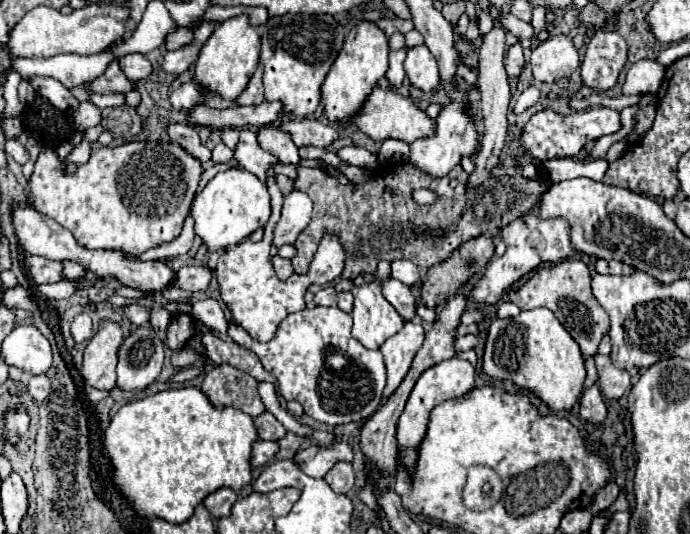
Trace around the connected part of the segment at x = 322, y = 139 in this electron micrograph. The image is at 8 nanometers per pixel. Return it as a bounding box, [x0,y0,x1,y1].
[282,118,338,148]

